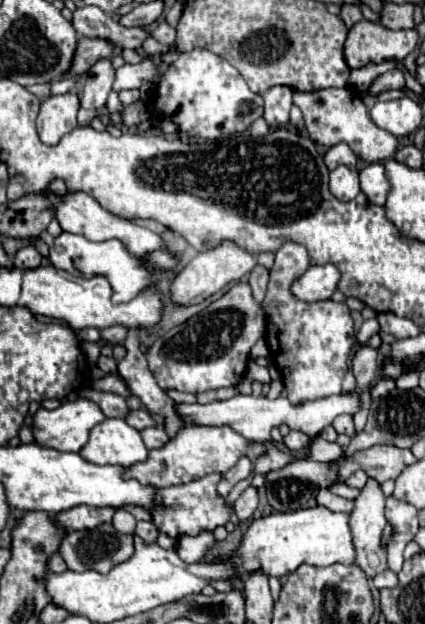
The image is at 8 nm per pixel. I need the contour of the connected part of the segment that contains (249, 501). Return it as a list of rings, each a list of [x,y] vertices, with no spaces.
[[[247,487],[241,493],[241,497],[235,501],[233,509],[235,509],[239,521],[245,521],[245,519],[251,519],[253,511],[257,509],[257,505],[259,505],[259,491],[257,491],[257,487]]]

